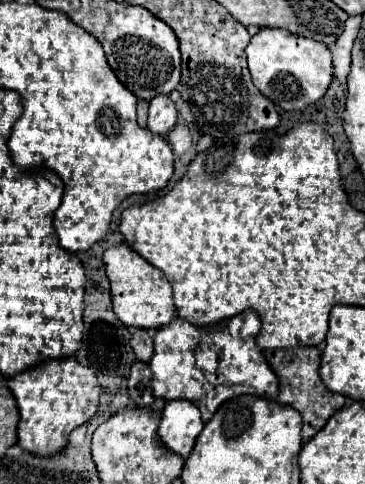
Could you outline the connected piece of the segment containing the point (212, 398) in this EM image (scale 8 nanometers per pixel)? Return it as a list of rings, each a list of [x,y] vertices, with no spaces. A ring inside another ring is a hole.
[[[248,308],[232,318],[220,320],[210,326],[196,326],[184,318],[174,318],[170,324],[158,328],[154,332],[154,356],[148,362],[152,370],[152,390],[154,396],[166,400],[190,400],[202,412],[202,420],[208,422],[216,408],[240,394],[254,394],[262,398],[276,400],[278,382],[276,374],[268,362],[264,362],[264,354],[256,344],[256,336],[260,332],[260,316]],[[208,344],[218,352],[218,368],[214,372],[196,368],[196,350]]]

